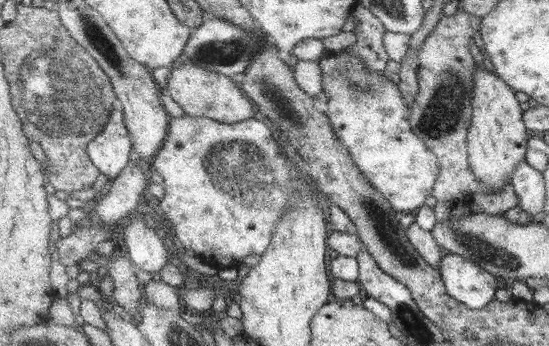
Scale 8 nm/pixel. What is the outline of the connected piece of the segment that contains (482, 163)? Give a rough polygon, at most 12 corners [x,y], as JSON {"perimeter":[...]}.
{"perimeter":[[475,69],[468,158],[500,192],[529,141],[515,90]]}

